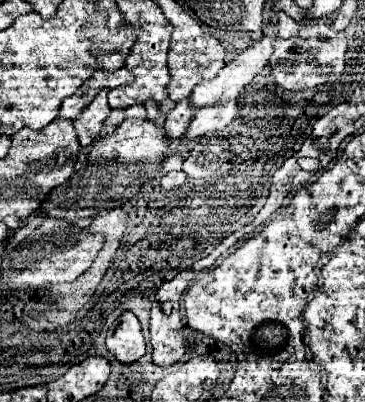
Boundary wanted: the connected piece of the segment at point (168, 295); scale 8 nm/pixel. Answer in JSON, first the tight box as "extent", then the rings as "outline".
{"extent":[150,288,184,366],"outline":[[[176,288],[160,290],[150,310],[152,360],[158,366],[170,366],[184,356],[184,324],[180,320],[180,302]]]}

